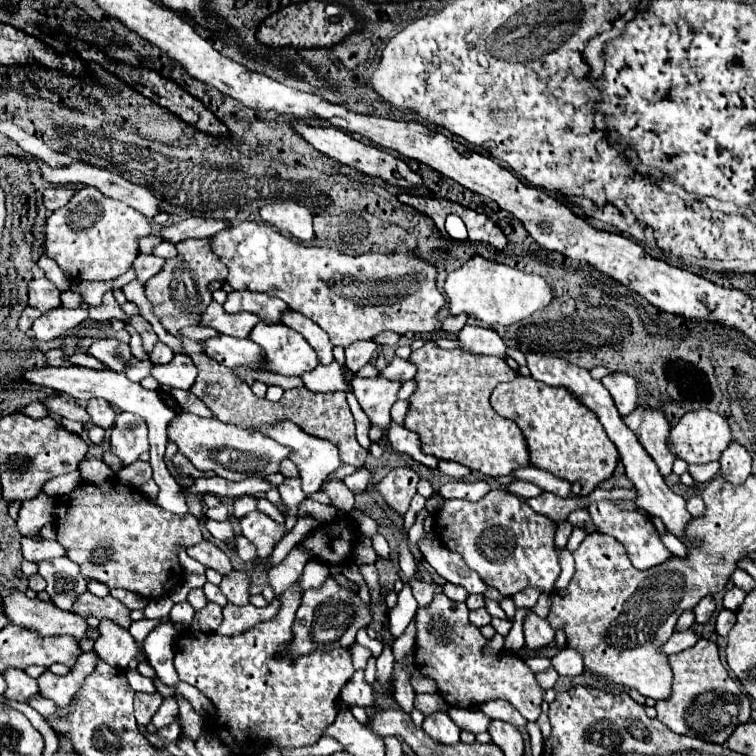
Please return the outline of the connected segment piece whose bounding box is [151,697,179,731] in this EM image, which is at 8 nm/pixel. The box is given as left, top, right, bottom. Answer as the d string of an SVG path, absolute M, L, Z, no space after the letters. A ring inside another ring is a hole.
M171 697L163 699L159 711L157 711L157 713L153 715L153 719L151 719L151 725L155 725L157 731L163 729L163 727L167 727L169 723L173 723L173 721L177 719L177 711L179 711L179 707L177 707L175 699L171 699Z

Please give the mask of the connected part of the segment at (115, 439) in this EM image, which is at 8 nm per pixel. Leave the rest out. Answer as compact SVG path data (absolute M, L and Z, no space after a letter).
M117 413L109 441L111 441L111 453L119 457L123 465L131 465L149 447L147 425L137 415Z

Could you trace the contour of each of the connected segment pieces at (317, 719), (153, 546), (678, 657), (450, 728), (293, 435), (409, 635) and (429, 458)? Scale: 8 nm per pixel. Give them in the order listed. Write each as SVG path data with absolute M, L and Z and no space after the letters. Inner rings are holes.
M291 585L281 595L281 609L277 617L269 623L261 623L239 635L219 635L219 633L203 633L187 629L187 647L175 651L173 663L181 681L197 687L215 707L217 717L215 723L219 727L229 729L243 749L249 749L251 743L269 743L279 747L303 747L313 745L323 735L323 727L335 721L337 715L337 697L341 687L351 679L355 667L351 663L349 649L339 647L337 651L313 651L301 657L277 657L277 651L285 649L291 637L291 623L295 619L295 611L301 603L301 591L297 585Z
M107 479L101 485L81 483L69 495L63 495L61 501L57 501L55 517L57 517L57 541L65 547L67 557L81 567L83 577L105 583L109 589L133 591L137 595L143 595L145 599L169 593L181 579L181 567L177 559L179 547L203 541L201 525L195 515L169 513L159 505L147 501L135 489L113 479Z
M699 639L693 647L669 655L669 665L673 671L671 695L669 699L657 701L655 709L657 719L673 733L723 745L737 725L751 719L751 701L729 677L713 641Z
M443 713L443 715L429 715L425 717L423 721L423 731L435 739L437 743L443 743L443 745L455 745L459 743L459 729L455 727L455 723L451 723L449 715Z
M277 421L277 423L271 423L271 425L257 425L257 427L251 427L251 431L263 433L263 435L267 435L267 437L275 439L277 443L281 443L281 445L285 445L285 447L291 449L289 459L299 467L299 477L301 477L301 481L303 481L303 491L305 491L305 495L319 491L319 489L321 489L321 483L323 483L331 473L335 473L335 471L343 465L343 461L341 461L341 457L339 457L339 449L337 449L333 443L329 443L327 439L313 437L313 435L305 433L303 429L299 429L299 427L297 427L295 423L291 423L291 421Z
M411 623L411 625L405 629L405 633L403 633L399 639L395 639L393 645L391 645L395 659L397 659L397 661L405 661L405 659L411 655L413 643L415 643L415 625Z
M391 423L391 431L389 431L389 439L391 439L391 445L401 451L401 453L407 453L411 459L435 469L437 467L437 459L433 455L427 455L423 453L421 449L421 439L417 433L405 429L405 427L399 427L395 423Z

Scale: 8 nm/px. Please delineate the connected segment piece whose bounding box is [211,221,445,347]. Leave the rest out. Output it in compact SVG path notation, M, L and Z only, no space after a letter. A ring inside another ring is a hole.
M243 221L227 231L219 231L211 237L211 247L229 269L227 283L237 291L261 291L269 297L283 299L289 309L303 313L305 317L313 319L331 339L335 347L349 347L359 339L373 339L383 331L395 331L405 335L407 331L423 333L441 329L437 321L437 311L445 305L443 293L435 287L435 267L415 253L409 255L405 247L399 247L395 253L381 255L381 253L365 253L359 257L341 255L329 247L303 247L289 237L283 237L267 223L253 223ZM389 287L389 297L383 293Z

